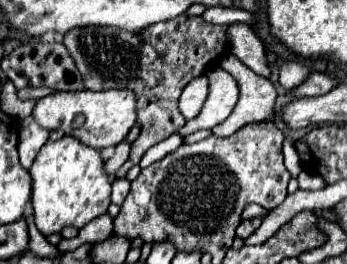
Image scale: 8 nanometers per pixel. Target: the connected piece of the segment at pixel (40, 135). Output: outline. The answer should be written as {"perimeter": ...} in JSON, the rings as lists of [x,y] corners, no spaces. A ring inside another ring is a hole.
{"perimeter":[[[27,117],[19,127],[19,159],[25,169],[31,167],[43,143],[47,143],[49,131],[41,129],[33,117]]]}

